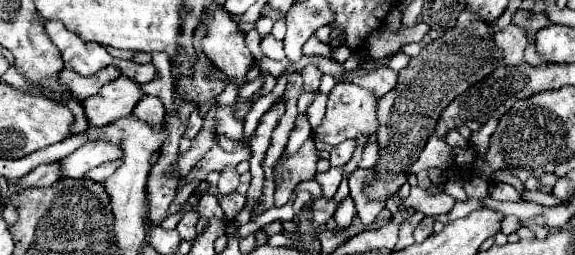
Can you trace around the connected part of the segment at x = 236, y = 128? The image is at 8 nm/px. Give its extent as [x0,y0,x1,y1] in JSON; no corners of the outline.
[218,105,244,141]

